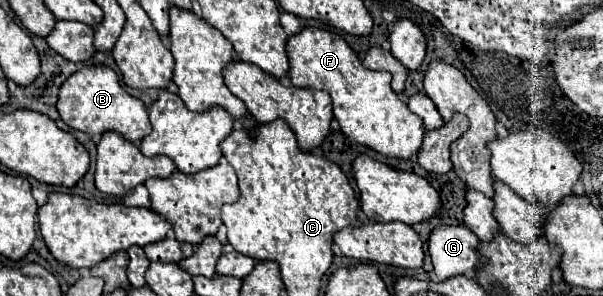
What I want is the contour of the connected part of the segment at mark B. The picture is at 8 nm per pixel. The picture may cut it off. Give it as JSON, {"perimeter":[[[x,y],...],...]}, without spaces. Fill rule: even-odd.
{"perimeter":[[[85,66],[73,72],[59,90],[57,110],[61,120],[75,130],[87,132],[89,136],[99,136],[107,130],[115,130],[131,142],[139,142],[151,132],[149,114],[145,104],[131,96],[119,82],[119,76],[109,66]]]}

